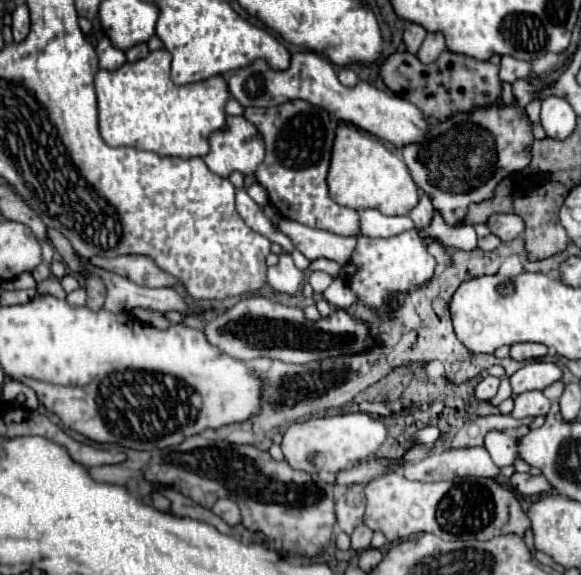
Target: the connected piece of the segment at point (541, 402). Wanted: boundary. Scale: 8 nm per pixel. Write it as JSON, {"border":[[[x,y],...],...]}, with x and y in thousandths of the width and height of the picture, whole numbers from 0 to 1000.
{"border":[[[905,680],[895,683],[885,694],[885,729],[905,729],[905,725],[923,725],[923,722],[940,722],[947,715],[947,694],[936,690],[933,680]]]}

